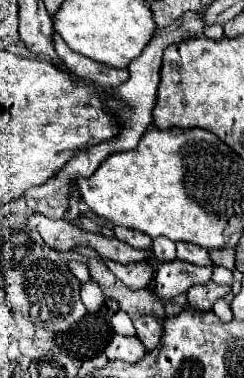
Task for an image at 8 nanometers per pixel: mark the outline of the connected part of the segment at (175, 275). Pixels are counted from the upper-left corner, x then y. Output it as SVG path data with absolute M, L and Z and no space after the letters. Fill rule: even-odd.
M172 260L158 266L156 294L172 298L186 292L194 284L208 284L212 278L212 266L194 266L182 260Z

